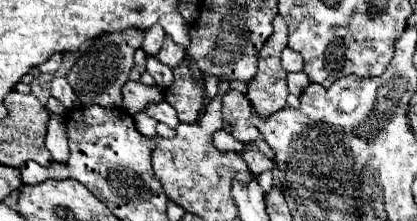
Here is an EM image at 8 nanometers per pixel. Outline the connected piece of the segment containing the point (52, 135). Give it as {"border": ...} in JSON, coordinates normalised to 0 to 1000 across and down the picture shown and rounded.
{"border":[[[122,520],[108,647],[132,729],[161,729],[165,665],[161,665],[161,620],[156,620],[156,538],[146,520]]]}

